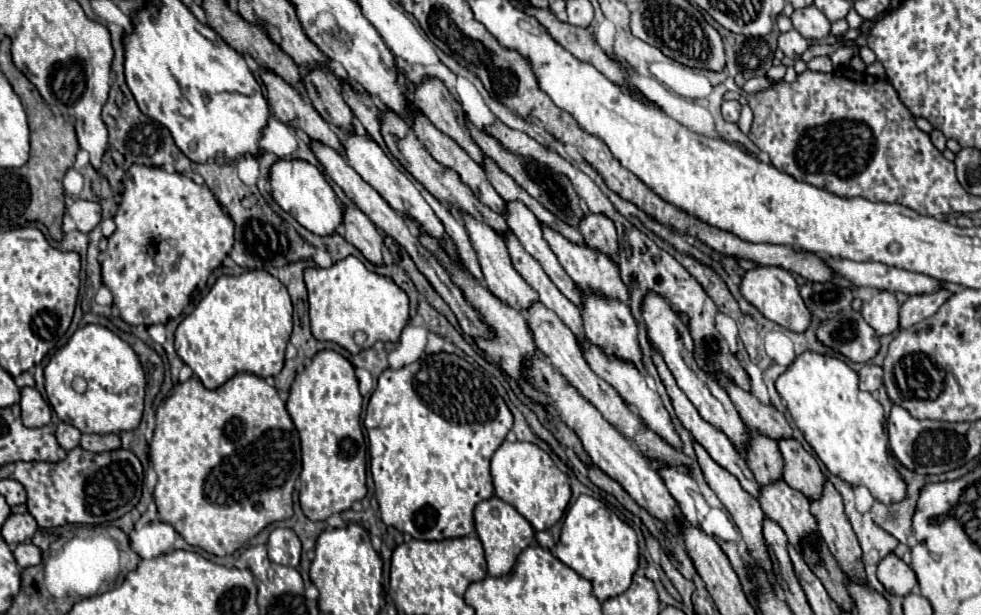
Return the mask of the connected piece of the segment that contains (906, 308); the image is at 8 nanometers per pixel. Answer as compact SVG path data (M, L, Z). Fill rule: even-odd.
M940 290L936 294L910 296L900 306L900 328L910 328L912 324L918 324L924 318L930 318L944 304L944 300L950 296L952 296L950 290Z

